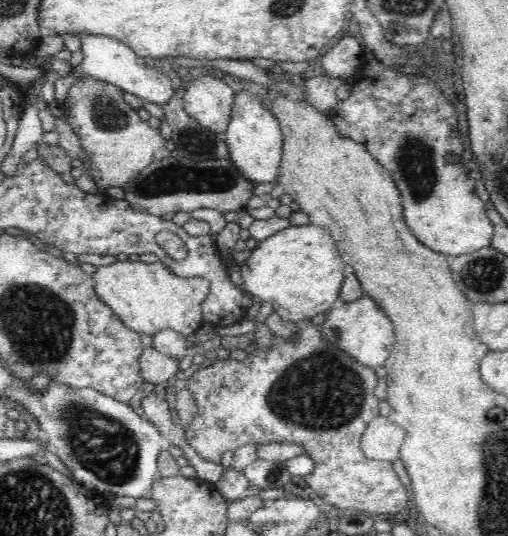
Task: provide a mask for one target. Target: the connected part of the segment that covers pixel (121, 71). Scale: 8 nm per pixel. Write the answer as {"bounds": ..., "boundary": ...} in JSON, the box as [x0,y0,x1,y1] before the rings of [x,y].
{"bounds":[55,36,177,107],"boundary":[[[78,36],[81,40],[83,60],[66,77],[60,76],[55,81],[55,101],[59,104],[66,101],[68,91],[72,87],[72,81],[76,81],[82,73],[91,74],[92,77],[98,77],[102,81],[110,81],[124,89],[126,93],[132,93],[144,102],[152,101],[160,107],[164,107],[171,100],[171,97],[175,96],[177,90],[174,91],[174,87],[172,87],[172,81],[170,80],[172,74],[163,73],[156,67],[147,67],[144,58],[132,51],[127,45],[106,36]]]}

